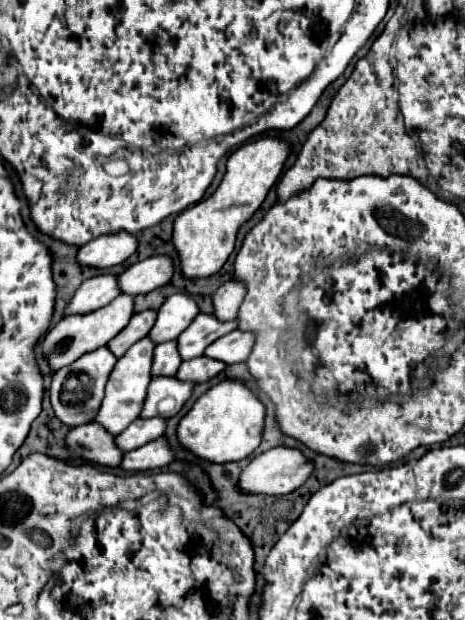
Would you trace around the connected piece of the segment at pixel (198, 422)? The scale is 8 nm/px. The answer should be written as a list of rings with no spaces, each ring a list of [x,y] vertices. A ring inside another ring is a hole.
[[[229,377],[203,393],[177,427],[179,443],[197,457],[211,463],[229,463],[249,457],[261,443],[265,427],[265,405],[243,379]]]

